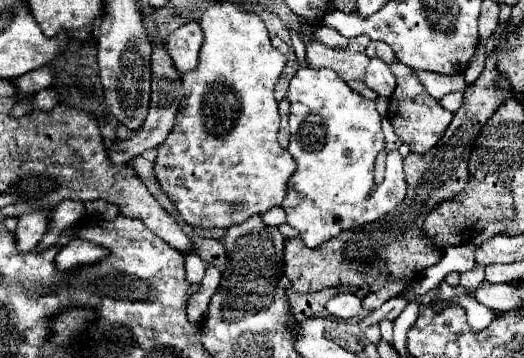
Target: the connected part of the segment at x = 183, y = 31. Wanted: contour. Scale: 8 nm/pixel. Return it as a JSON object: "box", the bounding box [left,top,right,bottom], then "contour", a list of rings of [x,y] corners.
{"box":[167,20,203,78],"contour":[[[197,20],[183,24],[169,36],[167,52],[169,52],[169,58],[173,60],[173,66],[179,78],[183,78],[187,72],[197,68],[201,44],[203,44],[203,32]]]}

